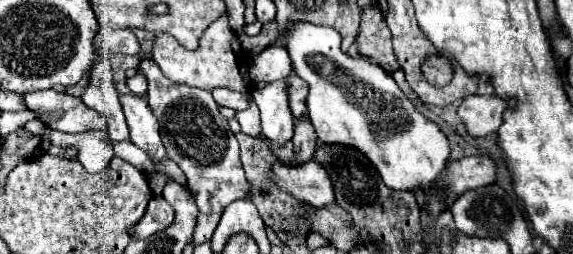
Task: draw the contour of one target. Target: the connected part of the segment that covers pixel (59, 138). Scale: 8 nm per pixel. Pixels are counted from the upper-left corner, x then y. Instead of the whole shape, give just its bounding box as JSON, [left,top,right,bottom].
[46,130,114,172]

